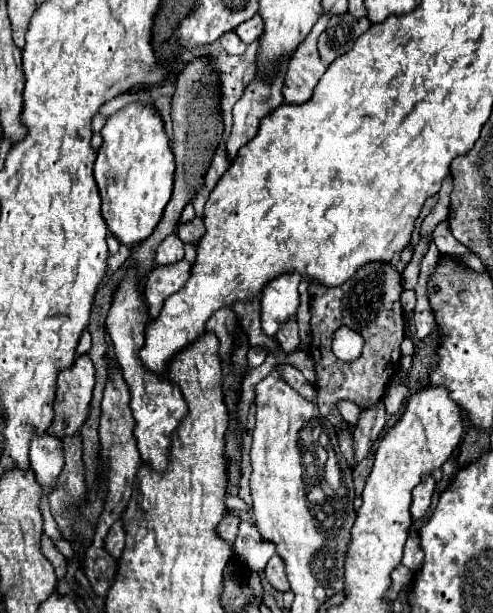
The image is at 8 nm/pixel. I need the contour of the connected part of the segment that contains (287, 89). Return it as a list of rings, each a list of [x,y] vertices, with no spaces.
[[[329,17],[319,19],[313,31],[297,47],[297,53],[291,55],[289,71],[287,71],[285,87],[283,87],[285,103],[305,103],[313,95],[315,85],[319,83],[321,75],[325,73],[325,65],[321,63],[319,51],[317,51],[317,35],[325,31],[327,21]]]

